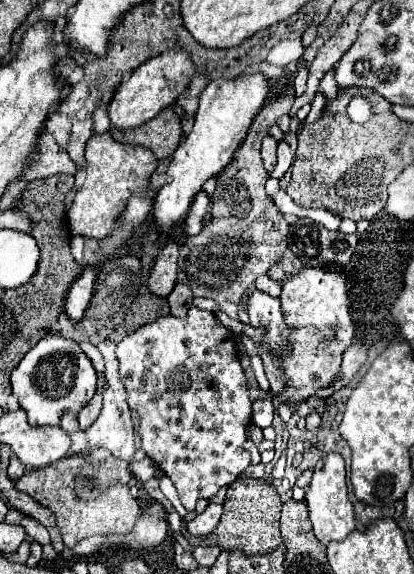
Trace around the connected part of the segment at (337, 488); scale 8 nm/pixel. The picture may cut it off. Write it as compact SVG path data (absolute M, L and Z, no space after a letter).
M330 452L330 454L324 454L318 460L318 464L314 468L312 482L306 490L306 506L308 506L308 512L310 512L310 522L312 522L314 536L322 544L328 544L330 540L344 540L356 528L354 508L352 508L352 502L348 500L346 466L344 466L342 454Z

